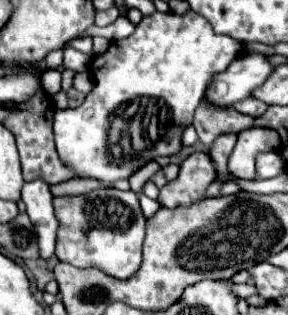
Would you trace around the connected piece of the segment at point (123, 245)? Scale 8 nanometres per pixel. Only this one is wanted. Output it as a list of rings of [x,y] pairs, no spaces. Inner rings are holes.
[[[99,188],[85,196],[61,196],[55,198],[55,216],[59,220],[57,232],[57,258],[61,262],[73,264],[77,268],[99,268],[115,278],[131,278],[135,270],[141,266],[141,246],[145,238],[145,216],[139,206],[139,198],[135,192],[121,192],[117,188]]]

